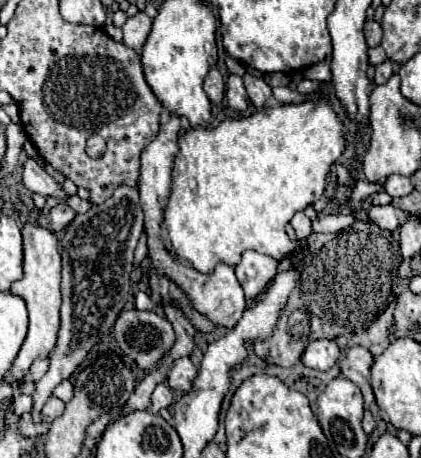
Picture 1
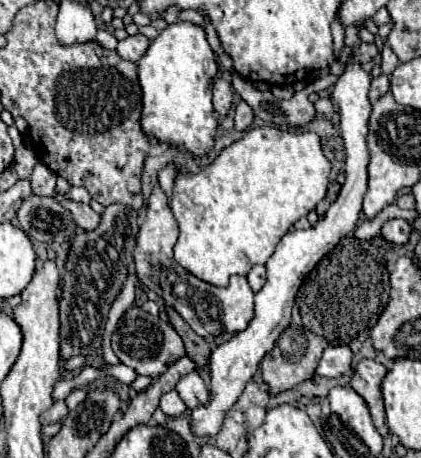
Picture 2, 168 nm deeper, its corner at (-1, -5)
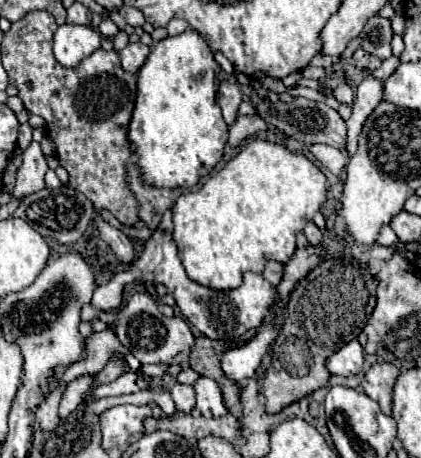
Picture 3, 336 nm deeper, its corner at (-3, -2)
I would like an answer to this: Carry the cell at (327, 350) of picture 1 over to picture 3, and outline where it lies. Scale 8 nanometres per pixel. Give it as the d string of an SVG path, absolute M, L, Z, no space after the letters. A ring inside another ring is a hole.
M354 339L354 341L346 343L342 349L338 349L336 353L332 353L326 359L326 367L332 375L350 377L350 375L356 375L362 369L362 361L364 361L364 349Z

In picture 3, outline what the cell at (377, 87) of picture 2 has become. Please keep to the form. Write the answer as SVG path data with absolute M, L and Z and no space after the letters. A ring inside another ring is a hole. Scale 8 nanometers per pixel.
M366 77L358 85L358 89L356 89L356 103L352 107L352 117L346 121L346 125L348 125L348 145L346 145L346 151L350 155L354 155L354 151L358 149L358 135L362 131L362 125L364 125L366 117L374 111L374 107L382 101L382 95L384 95L384 85L376 77Z

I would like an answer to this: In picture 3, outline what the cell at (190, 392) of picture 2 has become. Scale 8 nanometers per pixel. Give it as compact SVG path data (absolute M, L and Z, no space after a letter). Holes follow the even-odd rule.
M198 377L192 383L194 391L196 391L196 409L204 415L204 417L220 417L226 413L226 407L222 403L222 393L218 383L214 383L208 377Z

